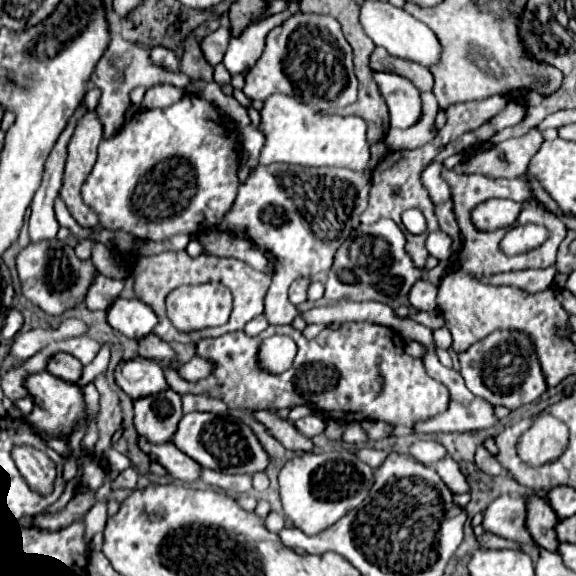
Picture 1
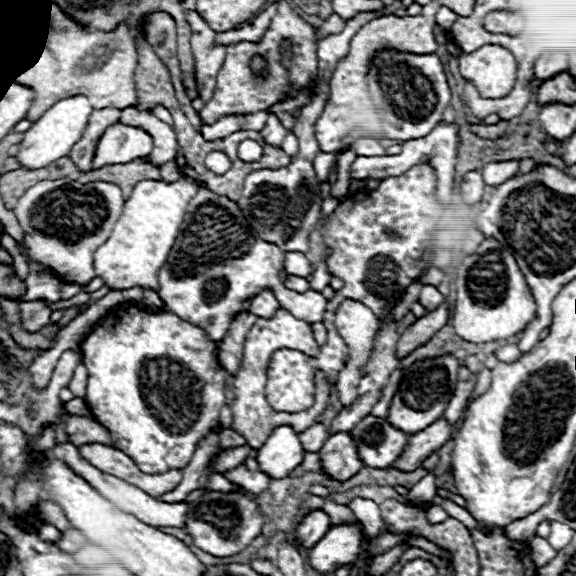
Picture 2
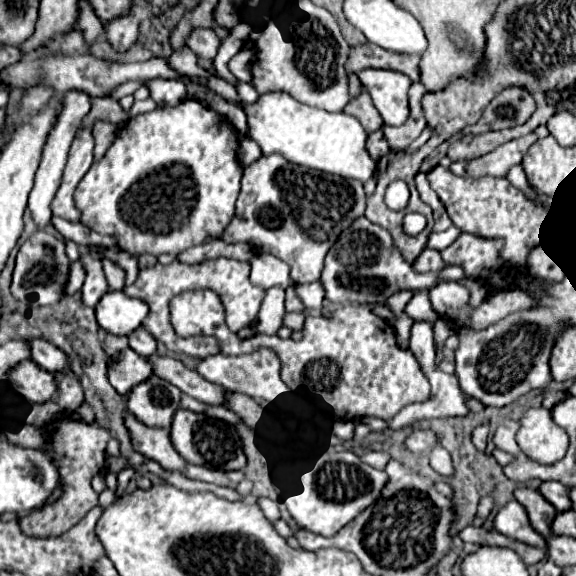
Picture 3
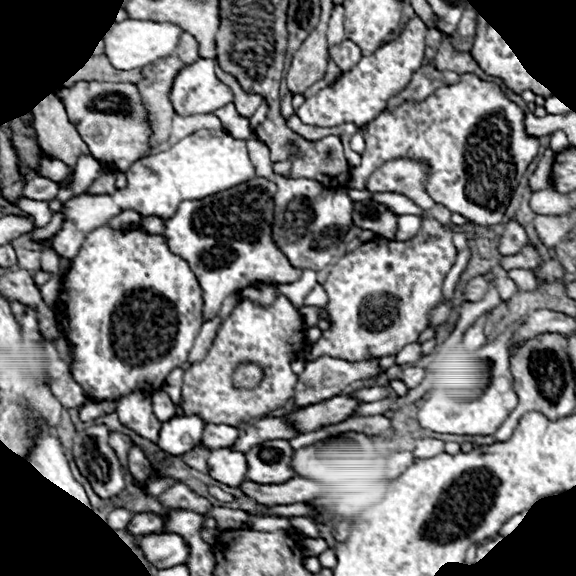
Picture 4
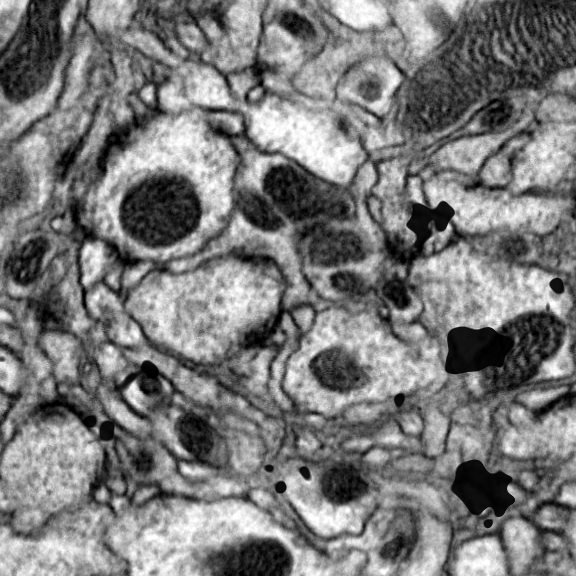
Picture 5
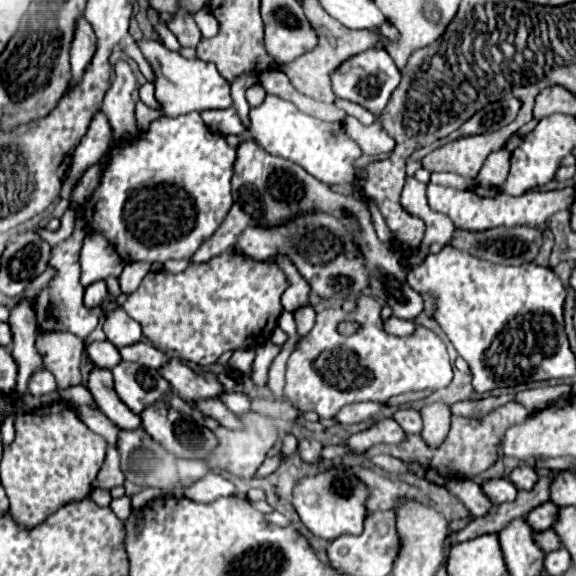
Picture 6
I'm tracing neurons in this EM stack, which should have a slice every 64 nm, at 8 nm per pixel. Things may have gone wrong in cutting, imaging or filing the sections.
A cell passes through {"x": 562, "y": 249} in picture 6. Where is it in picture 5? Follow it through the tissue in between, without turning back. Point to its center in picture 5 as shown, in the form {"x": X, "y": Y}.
{"x": 574, "y": 243}

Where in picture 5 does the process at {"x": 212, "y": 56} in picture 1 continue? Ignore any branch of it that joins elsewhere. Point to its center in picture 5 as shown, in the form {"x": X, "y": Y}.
{"x": 192, "y": 37}

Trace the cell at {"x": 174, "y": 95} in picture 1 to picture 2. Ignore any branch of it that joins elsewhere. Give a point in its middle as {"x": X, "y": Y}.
{"x": 77, "y": 383}

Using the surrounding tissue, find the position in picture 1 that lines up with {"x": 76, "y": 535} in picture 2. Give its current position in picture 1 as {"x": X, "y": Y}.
{"x": 2, "y": 132}

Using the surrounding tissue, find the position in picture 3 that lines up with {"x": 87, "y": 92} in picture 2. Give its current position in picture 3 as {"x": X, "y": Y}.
{"x": 438, "y": 50}

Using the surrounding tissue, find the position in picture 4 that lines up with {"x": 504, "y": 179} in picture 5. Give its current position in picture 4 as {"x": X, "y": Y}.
{"x": 353, "y": 55}

